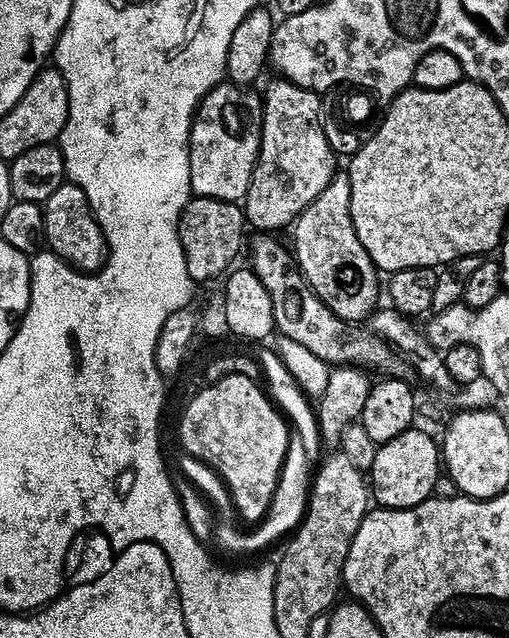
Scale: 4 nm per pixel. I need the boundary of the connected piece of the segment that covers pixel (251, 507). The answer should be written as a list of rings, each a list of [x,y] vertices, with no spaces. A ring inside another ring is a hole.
[[[235,374],[216,383],[207,383],[187,400],[187,408],[179,419],[179,443],[184,452],[207,463],[220,476],[231,495],[232,505],[240,520],[248,519],[255,525],[266,516],[271,498],[285,461],[289,423],[269,398],[262,386],[254,383],[251,375]]]

